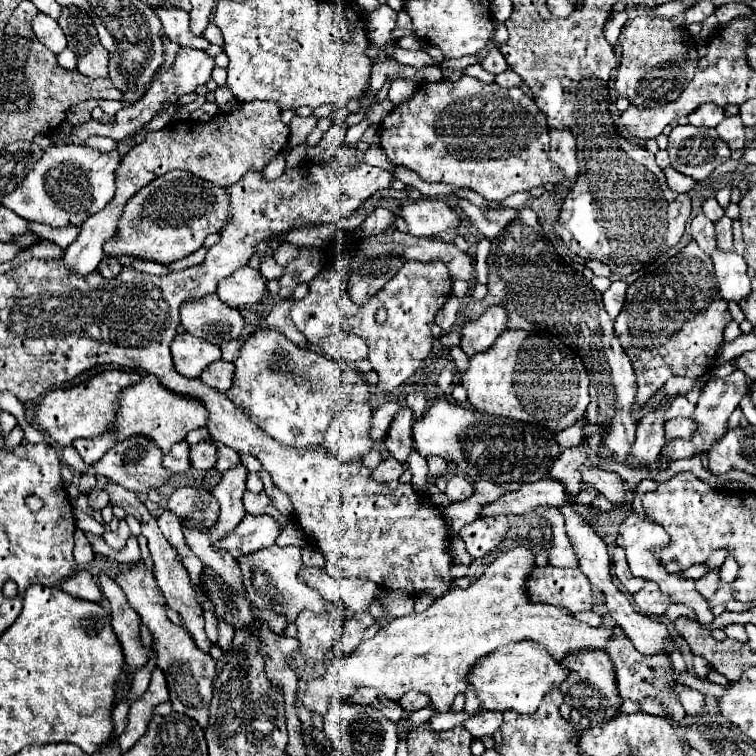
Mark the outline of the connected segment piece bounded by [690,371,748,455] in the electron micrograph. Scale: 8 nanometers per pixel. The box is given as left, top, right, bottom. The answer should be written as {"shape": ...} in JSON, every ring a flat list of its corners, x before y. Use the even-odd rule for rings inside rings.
{"shape":[[734,371,732,375,728,375,724,379,710,379,704,385,700,399,696,401,696,409,690,417,698,425,698,433,692,435,692,439,690,439,692,445,696,447,694,455,702,455,702,453,710,451,710,447,714,443,718,443,718,439,722,439,722,435,728,431,728,419,730,419,732,411,738,407,738,403,746,395,746,387,748,387,748,377,742,371]]}

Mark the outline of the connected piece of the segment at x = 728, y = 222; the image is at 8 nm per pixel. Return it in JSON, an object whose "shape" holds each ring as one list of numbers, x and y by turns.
{"shape":[[722,217,716,223,716,239,718,239,718,247,722,251,734,251,734,243,732,243,732,219,730,217]]}

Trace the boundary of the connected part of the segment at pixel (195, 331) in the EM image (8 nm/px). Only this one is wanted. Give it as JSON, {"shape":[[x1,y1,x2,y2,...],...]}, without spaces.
{"shape":[[204,295,182,303,180,323,186,333,214,345,238,339,244,329,244,317,240,311,226,307,218,295]]}

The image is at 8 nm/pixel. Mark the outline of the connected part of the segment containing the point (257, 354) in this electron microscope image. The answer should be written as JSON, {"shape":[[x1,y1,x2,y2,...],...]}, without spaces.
{"shape":[[256,329,234,361,236,371,226,397,270,437,288,447,324,443,332,409,348,401,370,401,368,385,344,363,300,349,276,329]]}

